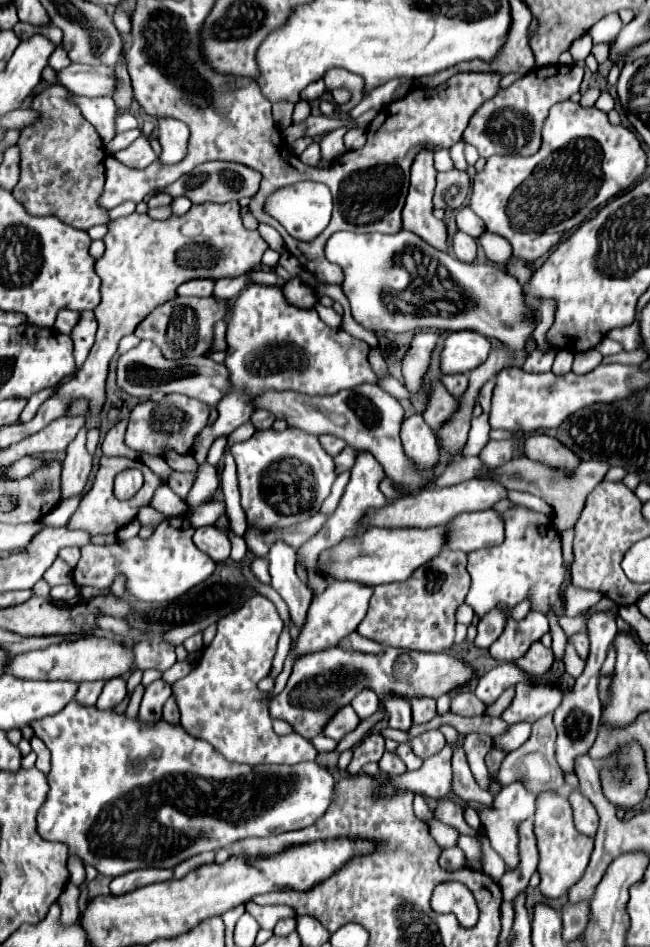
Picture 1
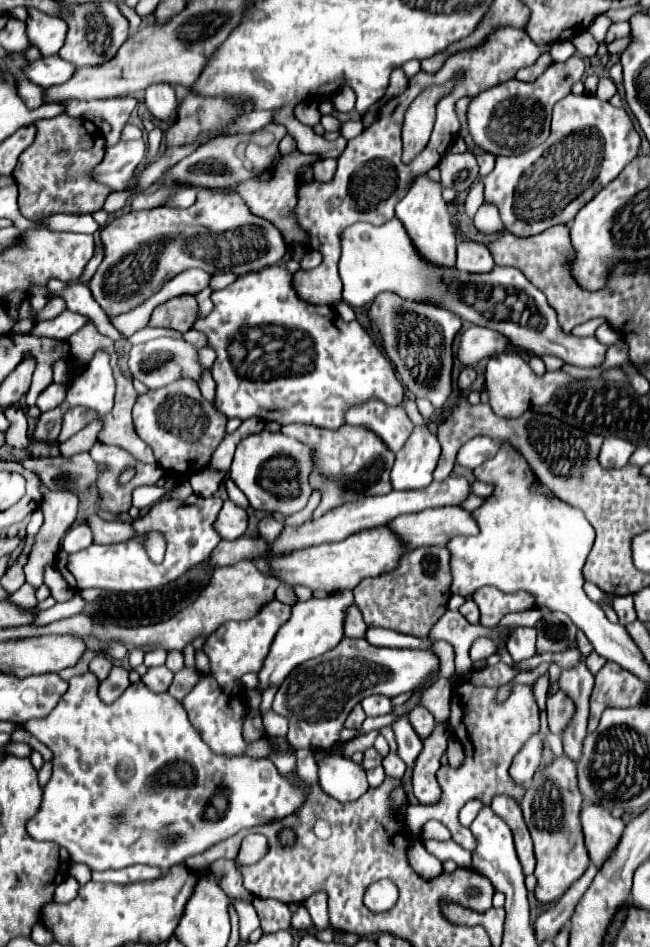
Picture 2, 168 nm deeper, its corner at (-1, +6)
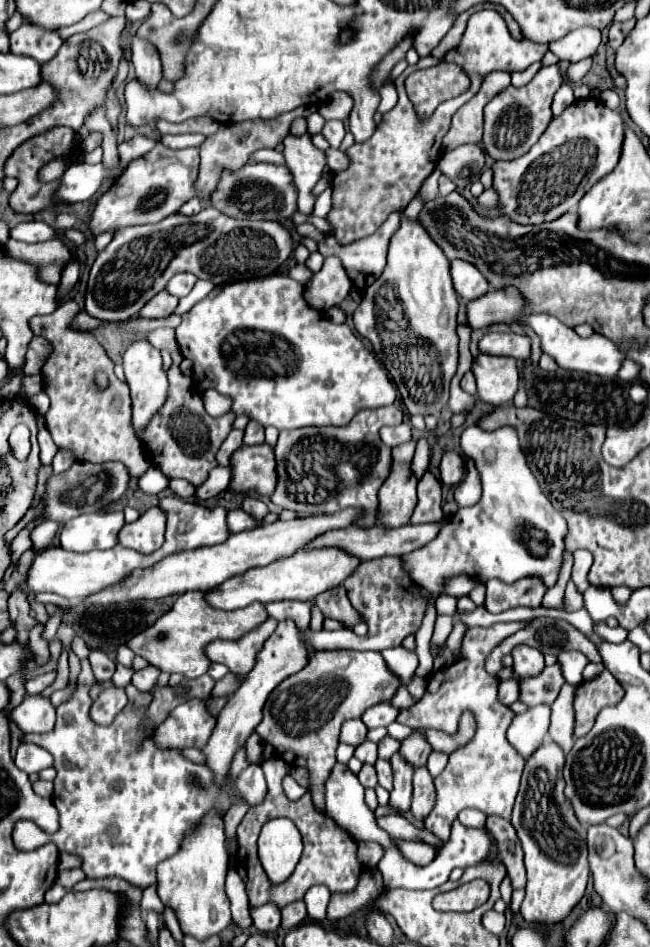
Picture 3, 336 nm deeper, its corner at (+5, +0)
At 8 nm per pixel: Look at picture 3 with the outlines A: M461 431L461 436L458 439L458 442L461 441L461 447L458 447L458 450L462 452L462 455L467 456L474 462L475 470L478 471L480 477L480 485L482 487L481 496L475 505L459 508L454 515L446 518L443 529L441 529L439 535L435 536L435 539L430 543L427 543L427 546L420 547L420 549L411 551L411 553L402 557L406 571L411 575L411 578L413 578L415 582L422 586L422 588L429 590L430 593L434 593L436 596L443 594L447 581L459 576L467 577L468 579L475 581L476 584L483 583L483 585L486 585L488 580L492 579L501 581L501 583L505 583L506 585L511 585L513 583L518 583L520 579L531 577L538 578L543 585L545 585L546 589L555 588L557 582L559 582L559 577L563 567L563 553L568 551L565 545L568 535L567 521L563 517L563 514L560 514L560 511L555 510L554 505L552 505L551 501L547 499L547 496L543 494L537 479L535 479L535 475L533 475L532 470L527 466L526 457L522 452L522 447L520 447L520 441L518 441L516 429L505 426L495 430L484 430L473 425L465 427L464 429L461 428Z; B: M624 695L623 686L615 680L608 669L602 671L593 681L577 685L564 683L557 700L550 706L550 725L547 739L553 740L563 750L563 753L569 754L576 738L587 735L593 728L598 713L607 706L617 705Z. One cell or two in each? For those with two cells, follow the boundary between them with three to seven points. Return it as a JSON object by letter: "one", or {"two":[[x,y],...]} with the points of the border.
{"A":"one","B":{"two":[[579,684],[573,701],[573,734],[576,737]]}}

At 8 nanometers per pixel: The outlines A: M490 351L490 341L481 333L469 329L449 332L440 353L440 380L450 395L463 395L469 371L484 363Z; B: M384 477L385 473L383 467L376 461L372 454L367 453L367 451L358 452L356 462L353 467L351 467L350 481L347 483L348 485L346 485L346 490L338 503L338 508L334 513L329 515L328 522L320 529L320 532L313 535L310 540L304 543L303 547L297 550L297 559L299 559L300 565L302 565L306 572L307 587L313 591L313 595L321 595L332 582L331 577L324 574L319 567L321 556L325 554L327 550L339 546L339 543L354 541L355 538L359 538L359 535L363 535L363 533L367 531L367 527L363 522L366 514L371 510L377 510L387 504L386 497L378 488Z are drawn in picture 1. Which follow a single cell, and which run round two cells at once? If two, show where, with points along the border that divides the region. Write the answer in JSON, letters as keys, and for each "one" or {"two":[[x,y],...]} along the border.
{"A":{"two":[[467,374],[465,372],[456,372],[444,374],[440,377]]},"B":"one"}

